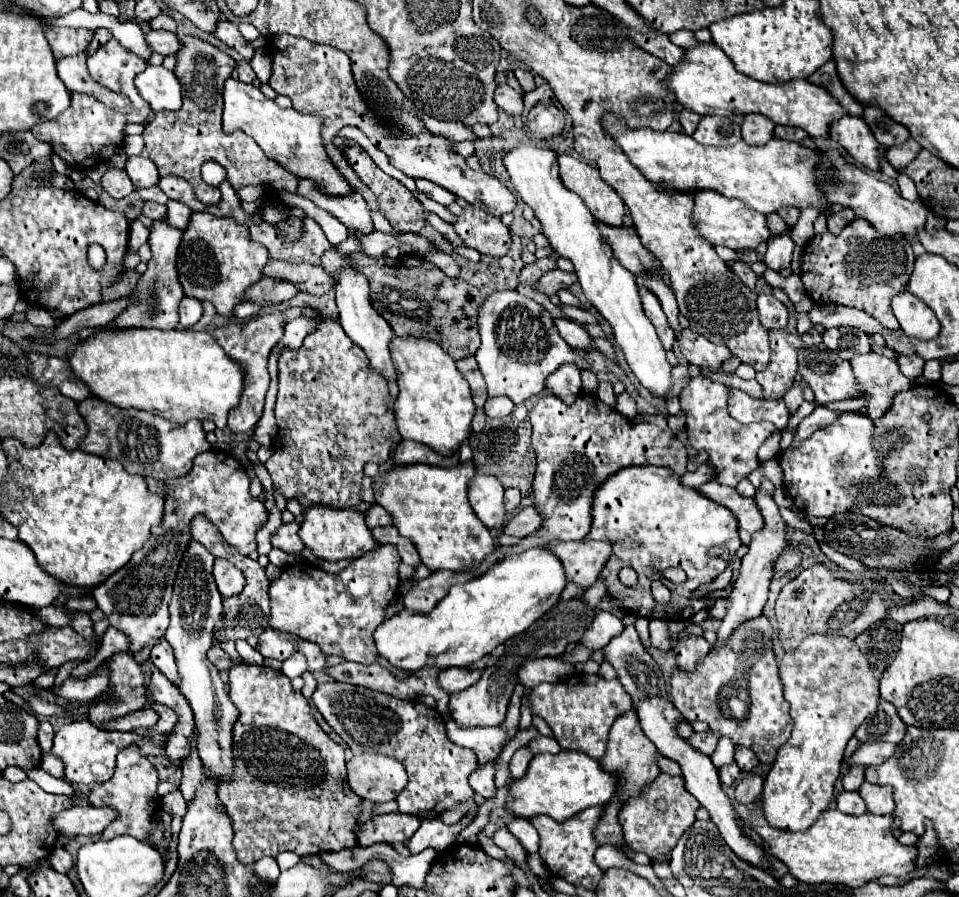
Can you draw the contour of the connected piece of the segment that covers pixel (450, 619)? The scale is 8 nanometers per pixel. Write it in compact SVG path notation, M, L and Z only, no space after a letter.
M528 548L522 554L506 554L488 572L450 588L444 600L428 614L402 610L374 632L378 654L402 670L422 666L468 666L490 654L498 644L528 630L560 598L568 584L562 562L548 548Z

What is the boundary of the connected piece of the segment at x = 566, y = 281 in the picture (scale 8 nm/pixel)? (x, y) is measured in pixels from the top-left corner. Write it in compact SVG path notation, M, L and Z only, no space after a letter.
M560 268L552 270L552 272L546 272L540 280L538 280L538 288L542 294L550 296L550 294L556 294L556 290L560 288L568 288L570 284L574 284L578 280L576 272L564 272Z

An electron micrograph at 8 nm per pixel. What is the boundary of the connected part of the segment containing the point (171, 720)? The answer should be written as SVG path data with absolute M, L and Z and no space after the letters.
M152 704L152 708L160 714L160 720L156 726L148 728L148 730L132 730L134 734L138 736L144 736L144 738L154 738L154 736L170 736L170 732L174 732L174 726L178 724L178 718L176 718L176 712L162 706L162 704Z

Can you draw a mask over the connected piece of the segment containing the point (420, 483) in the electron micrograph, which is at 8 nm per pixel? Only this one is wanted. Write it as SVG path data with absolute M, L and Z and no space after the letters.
M464 462L454 468L418 464L402 466L398 470L392 468L384 478L374 482L376 502L390 512L398 532L412 540L422 564L432 572L440 568L470 572L496 550L490 530L478 520L468 502L468 484L474 480L474 474L476 468L472 462Z

